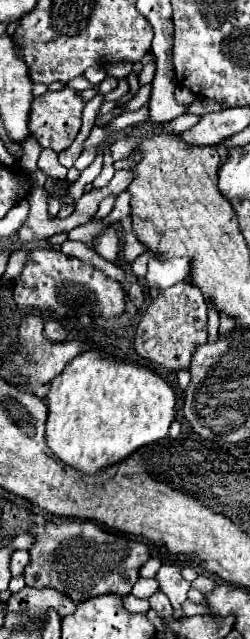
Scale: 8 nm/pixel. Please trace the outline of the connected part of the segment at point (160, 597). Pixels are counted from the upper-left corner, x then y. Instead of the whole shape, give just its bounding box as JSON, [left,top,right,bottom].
[148,591,172,619]

